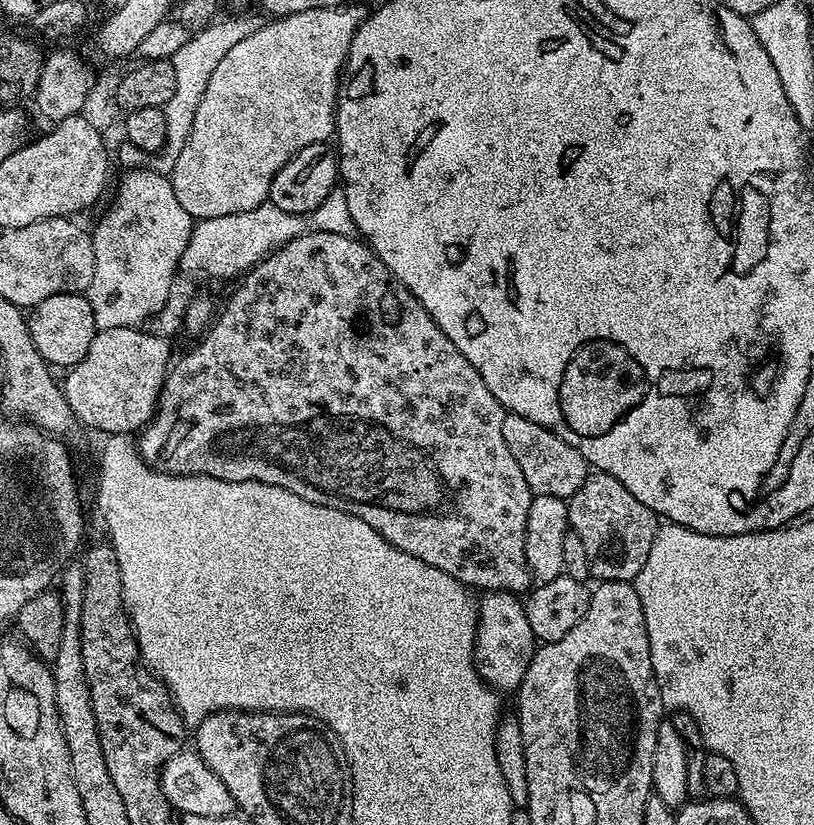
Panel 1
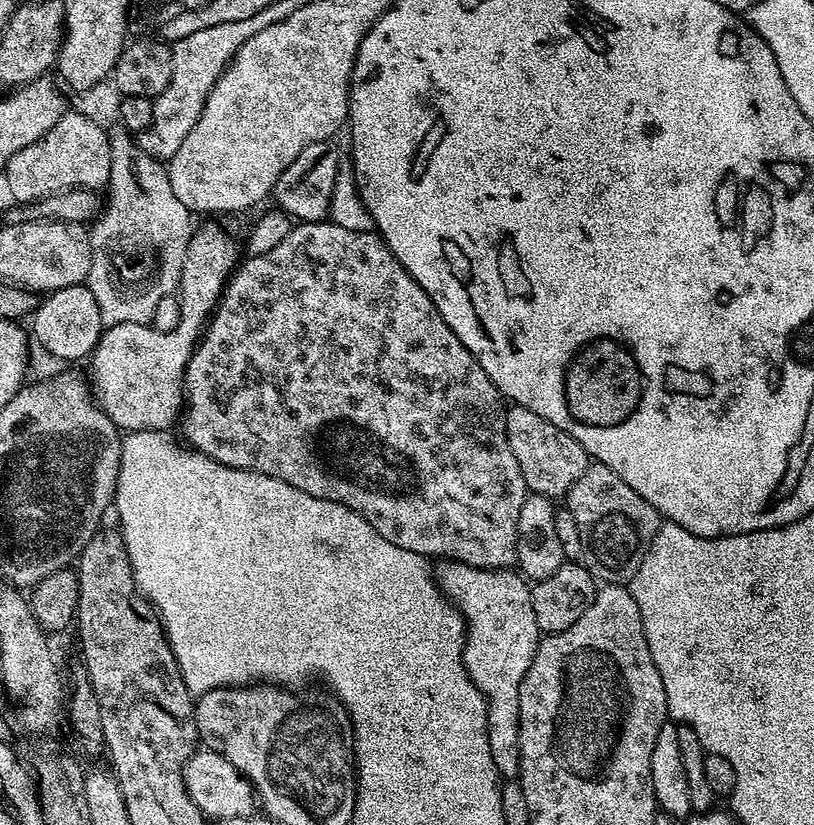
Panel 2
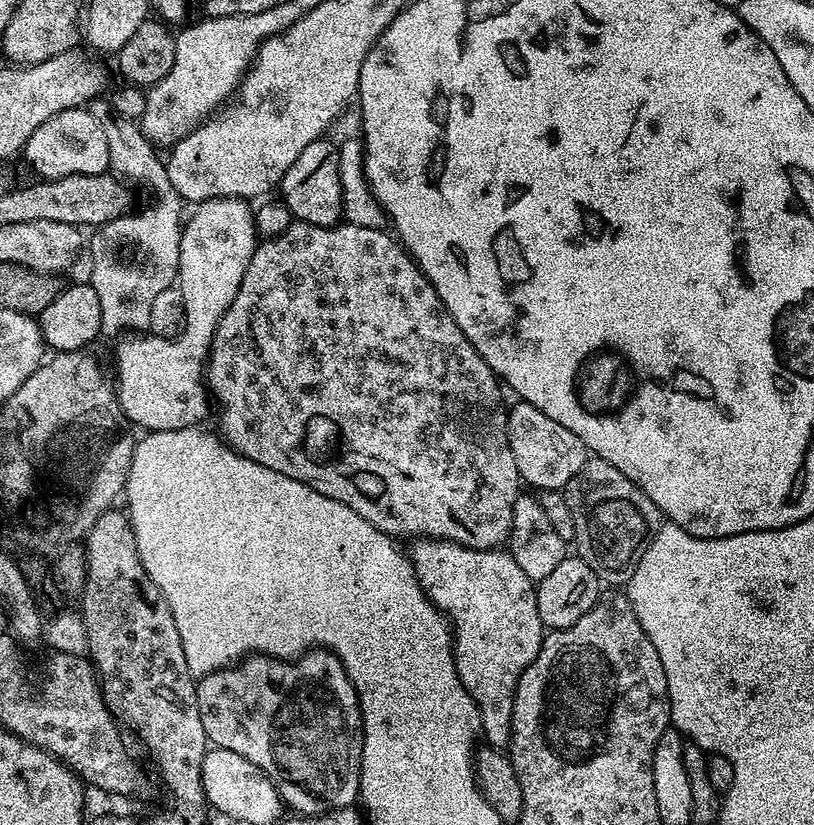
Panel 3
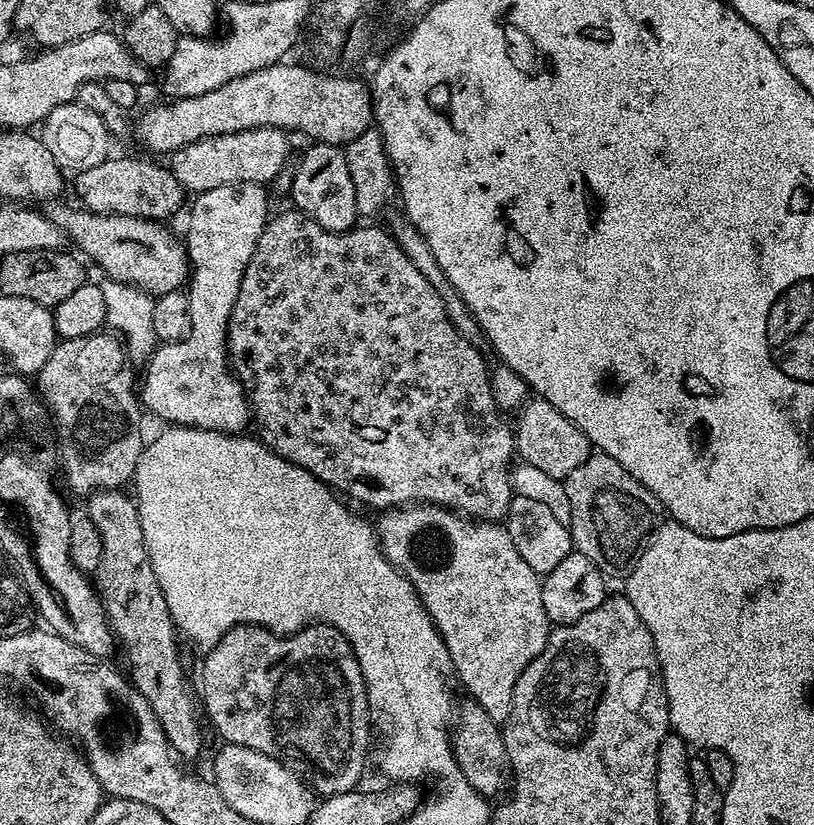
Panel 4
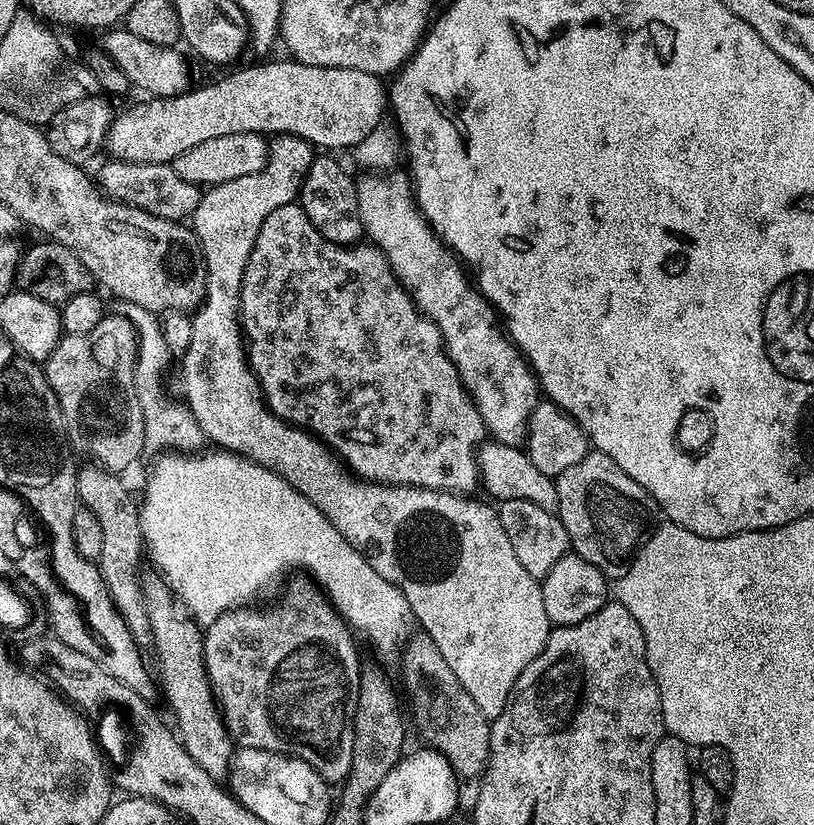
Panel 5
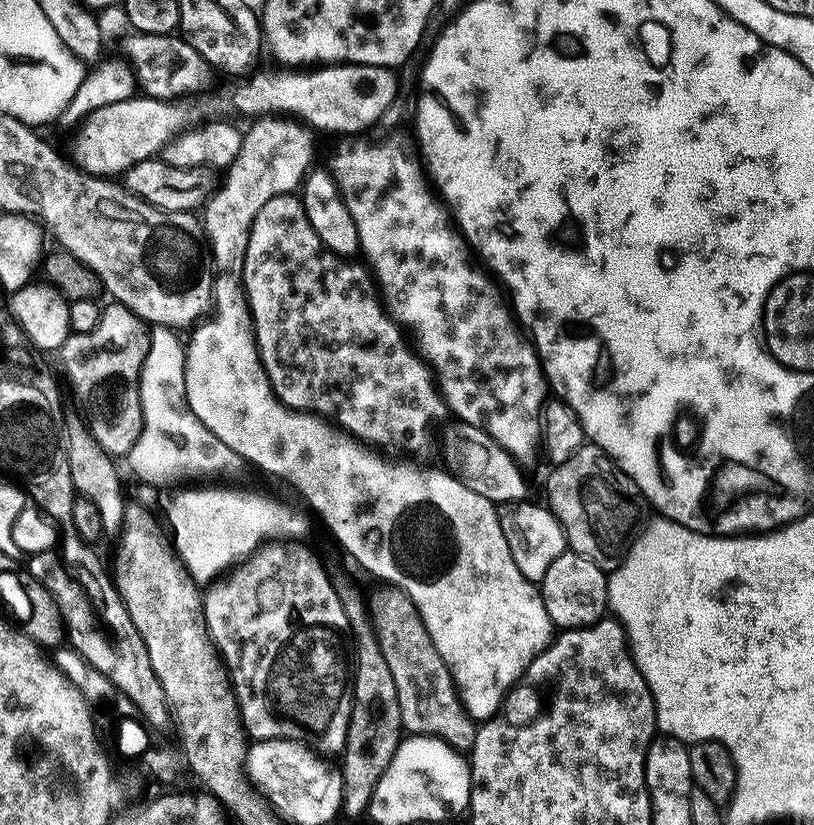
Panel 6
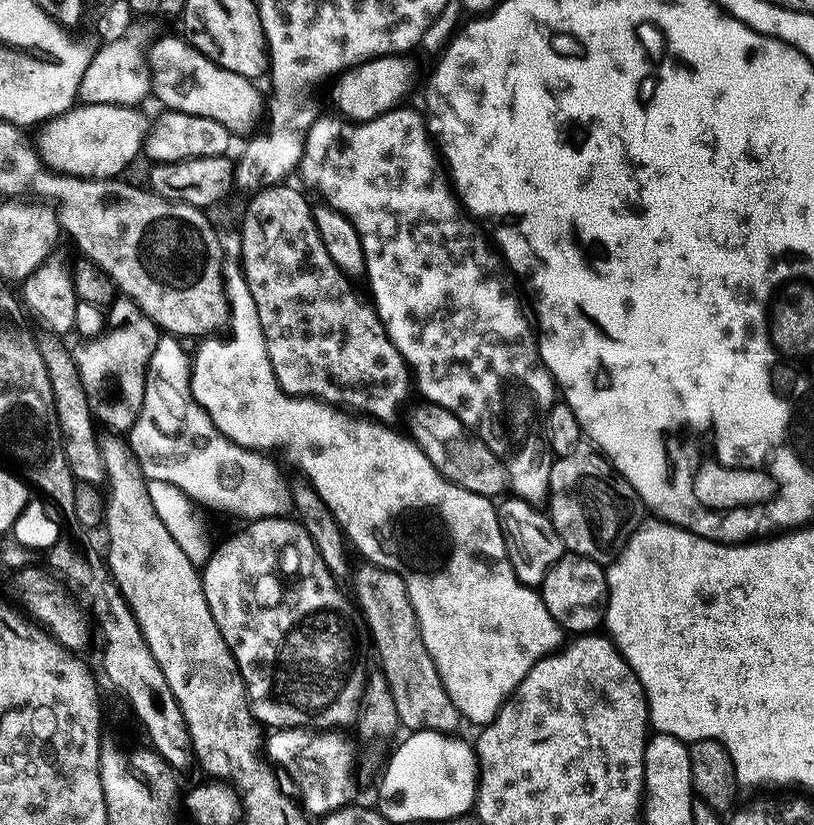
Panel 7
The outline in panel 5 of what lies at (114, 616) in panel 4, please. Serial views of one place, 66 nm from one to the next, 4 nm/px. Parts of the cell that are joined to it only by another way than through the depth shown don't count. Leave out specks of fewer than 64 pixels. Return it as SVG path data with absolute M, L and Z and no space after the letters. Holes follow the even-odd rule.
M93 466L81 467L76 474L76 494L79 503L90 509L99 525L102 526L102 552L98 559L98 567L106 586L110 590L112 600L120 611L128 629L134 634L147 633L148 614L145 607L145 593L140 592L140 548L142 552L142 531L137 505L132 505L126 489L120 485L121 477L107 468Z

